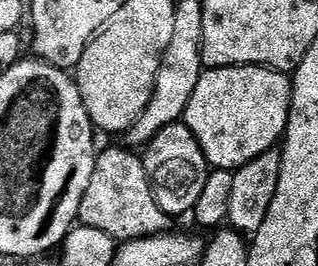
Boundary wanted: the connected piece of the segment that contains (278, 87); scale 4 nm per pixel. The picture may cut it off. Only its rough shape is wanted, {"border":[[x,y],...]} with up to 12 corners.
{"border":[[269,66],[206,68],[184,124],[213,169],[283,141],[294,88]]}

